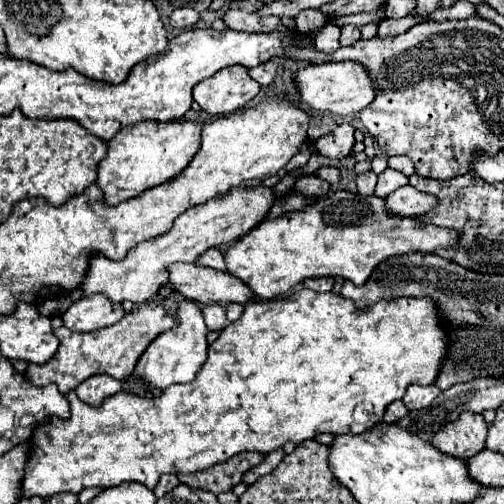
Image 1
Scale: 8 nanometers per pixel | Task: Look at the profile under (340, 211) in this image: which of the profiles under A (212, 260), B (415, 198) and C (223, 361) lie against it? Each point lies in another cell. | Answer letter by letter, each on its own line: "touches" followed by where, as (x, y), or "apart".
A: touches (224, 261)
B: touches (396, 216)
C: touches (266, 299)

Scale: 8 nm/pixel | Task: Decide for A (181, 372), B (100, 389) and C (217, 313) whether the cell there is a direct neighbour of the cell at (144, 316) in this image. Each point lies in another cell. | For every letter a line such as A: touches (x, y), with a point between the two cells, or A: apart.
A: touches (152, 340)
B: touches (100, 373)
C: apart

